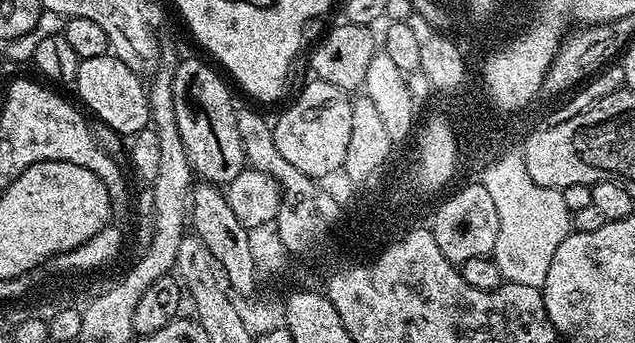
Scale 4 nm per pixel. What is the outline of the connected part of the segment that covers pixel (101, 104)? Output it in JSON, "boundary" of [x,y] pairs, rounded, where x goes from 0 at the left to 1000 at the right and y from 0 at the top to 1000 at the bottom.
{"boundary":[[[170,155],[129,175],[117,251],[124,254],[124,277],[132,300],[129,309],[139,327],[143,321],[165,367],[176,370],[184,391],[211,399],[224,370],[238,359],[233,257],[225,242],[227,233],[213,219],[203,190],[183,172],[180,157]]]}

